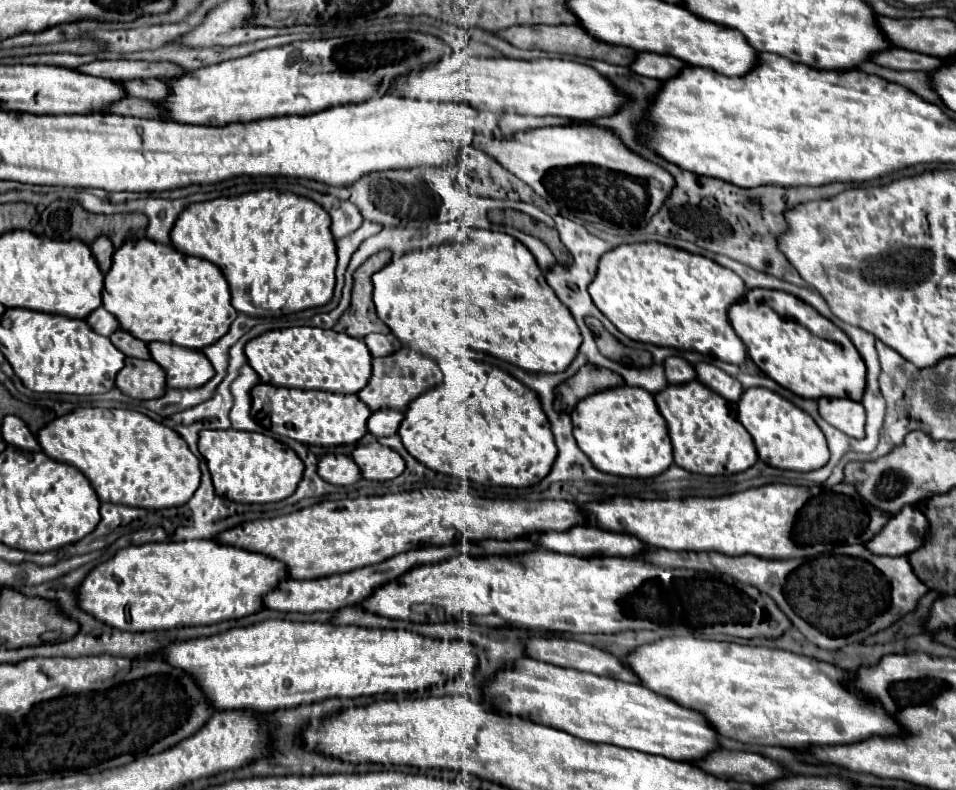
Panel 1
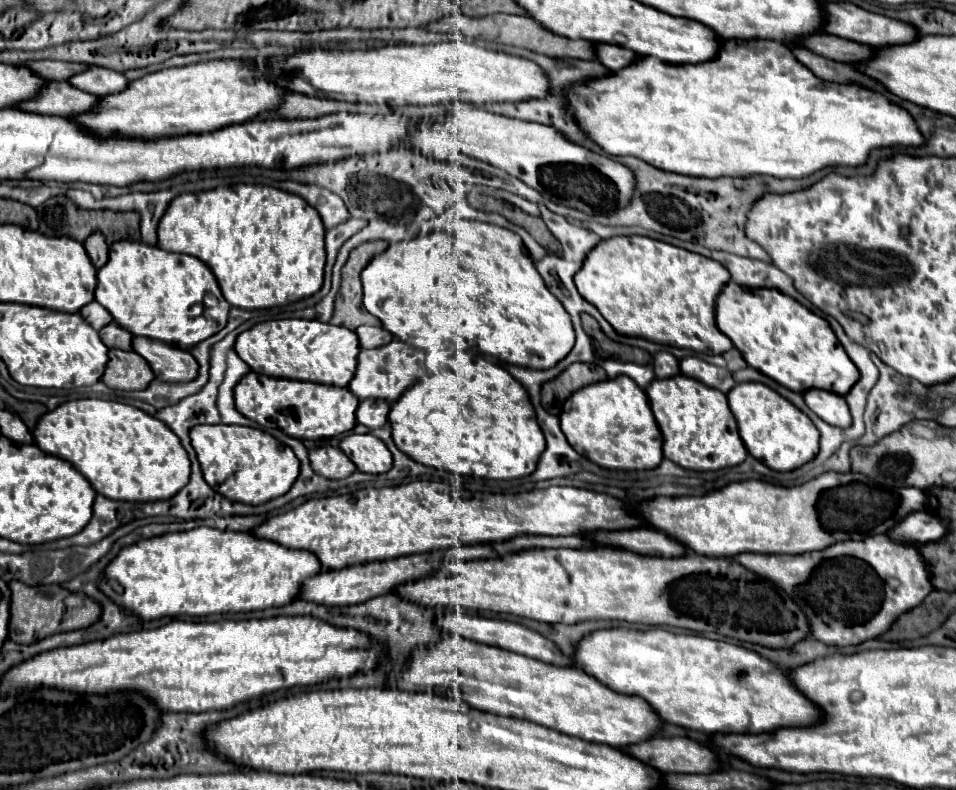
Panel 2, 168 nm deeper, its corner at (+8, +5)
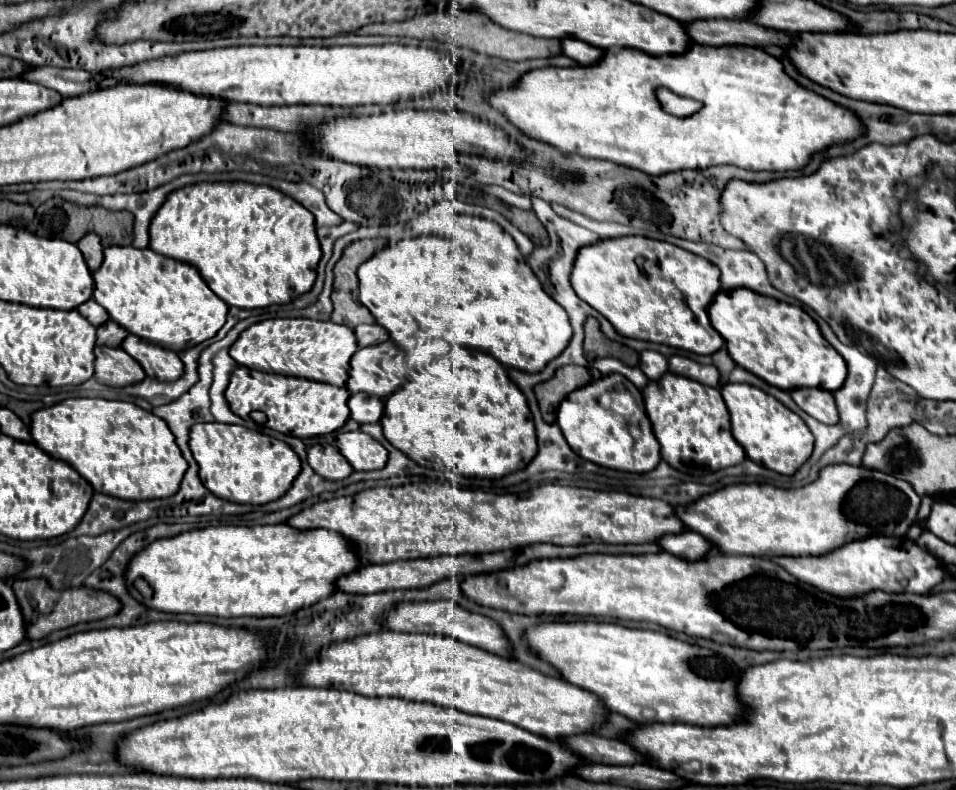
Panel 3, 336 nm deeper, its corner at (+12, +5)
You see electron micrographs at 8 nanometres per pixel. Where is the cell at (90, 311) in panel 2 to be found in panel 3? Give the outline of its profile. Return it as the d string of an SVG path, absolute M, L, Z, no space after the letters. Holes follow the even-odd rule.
M96 300L84 302L82 306L78 306L78 312L80 312L88 322L92 322L94 326L100 326L100 324L104 324L104 322L110 318L108 312L106 312Z

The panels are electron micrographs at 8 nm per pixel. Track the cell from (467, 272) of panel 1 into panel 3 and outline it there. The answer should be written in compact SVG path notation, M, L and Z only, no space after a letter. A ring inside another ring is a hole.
M470 216L470 222L476 224L468 244L418 236L376 252L358 268L360 302L404 352L418 342L444 338L448 344L484 350L506 368L540 372L572 338L568 314L544 292L530 266L514 258L522 254L512 236L480 216Z

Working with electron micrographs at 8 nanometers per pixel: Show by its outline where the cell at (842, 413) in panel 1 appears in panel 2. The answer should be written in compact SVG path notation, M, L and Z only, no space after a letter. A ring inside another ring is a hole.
M808 390L804 394L804 400L808 408L824 422L840 428L848 428L848 424L852 424L852 414L844 396L828 390Z

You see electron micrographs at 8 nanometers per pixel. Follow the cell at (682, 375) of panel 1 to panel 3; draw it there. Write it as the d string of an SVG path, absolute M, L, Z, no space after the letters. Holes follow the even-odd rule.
M644 350L640 354L640 370L648 376L648 380L658 380L668 372L666 358L660 352L654 350Z

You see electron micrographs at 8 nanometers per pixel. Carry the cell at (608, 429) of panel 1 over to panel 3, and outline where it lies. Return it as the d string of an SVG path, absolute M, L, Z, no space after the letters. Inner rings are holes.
M608 374L566 396L556 418L570 448L584 460L622 472L650 472L660 462L660 446L644 412L640 390L622 374Z

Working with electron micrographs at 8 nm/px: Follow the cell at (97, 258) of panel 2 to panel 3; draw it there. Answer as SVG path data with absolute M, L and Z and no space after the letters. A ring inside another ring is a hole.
M86 234L86 236L78 242L78 248L82 250L88 268L90 268L92 272L98 270L100 264L102 264L102 260L104 260L104 256L102 256L102 244L100 244L98 234Z

